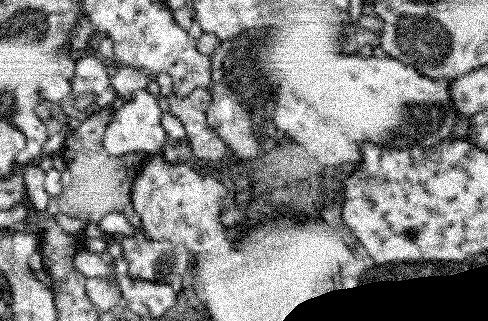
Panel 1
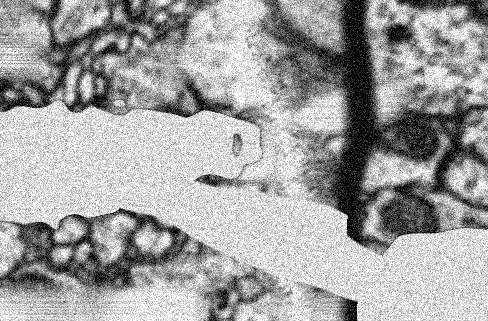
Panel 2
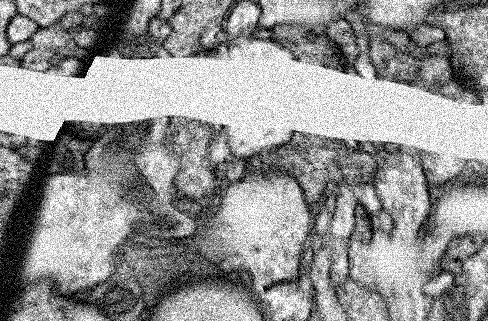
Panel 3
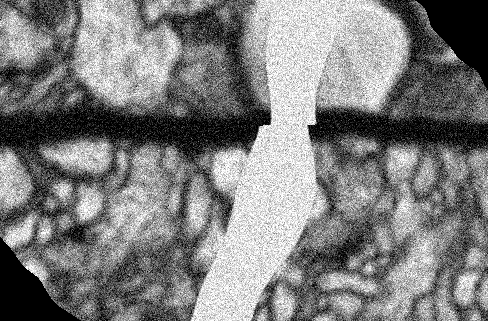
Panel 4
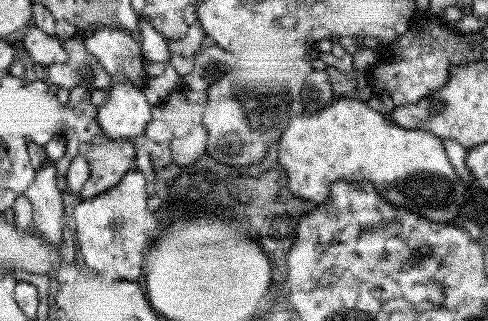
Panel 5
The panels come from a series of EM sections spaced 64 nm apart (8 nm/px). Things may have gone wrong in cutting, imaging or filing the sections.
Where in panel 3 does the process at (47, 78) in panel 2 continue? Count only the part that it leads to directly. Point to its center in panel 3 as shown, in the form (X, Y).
(400, 69)

